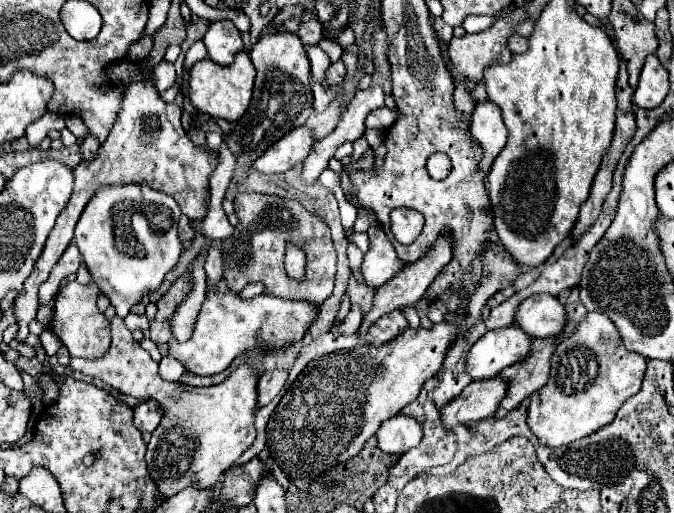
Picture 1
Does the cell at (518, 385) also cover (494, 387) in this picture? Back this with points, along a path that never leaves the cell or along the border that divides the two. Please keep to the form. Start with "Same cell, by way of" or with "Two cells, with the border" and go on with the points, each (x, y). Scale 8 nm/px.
Two cells, with the border (495, 415), (499, 404), (503, 401), (504, 395), (506, 395), (508, 390), (508, 380), (501, 375)

